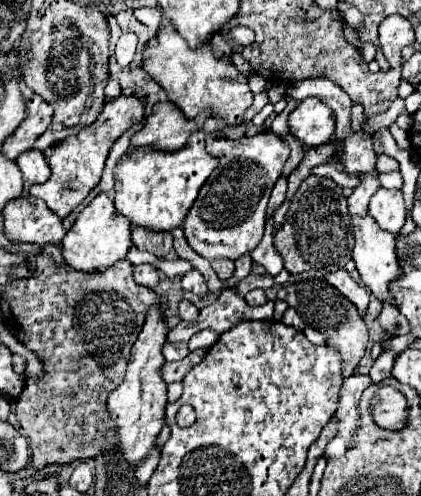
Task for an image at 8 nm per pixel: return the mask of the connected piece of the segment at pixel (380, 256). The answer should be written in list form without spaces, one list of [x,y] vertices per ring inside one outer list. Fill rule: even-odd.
[[[366,215],[354,221],[354,239],[356,239],[356,245],[352,251],[352,259],[356,263],[360,279],[380,303],[392,303],[394,297],[390,295],[388,285],[402,275],[402,267],[396,255],[396,237],[392,233],[386,233],[384,229],[378,229],[378,225],[374,225],[374,221],[370,221],[370,217]]]

